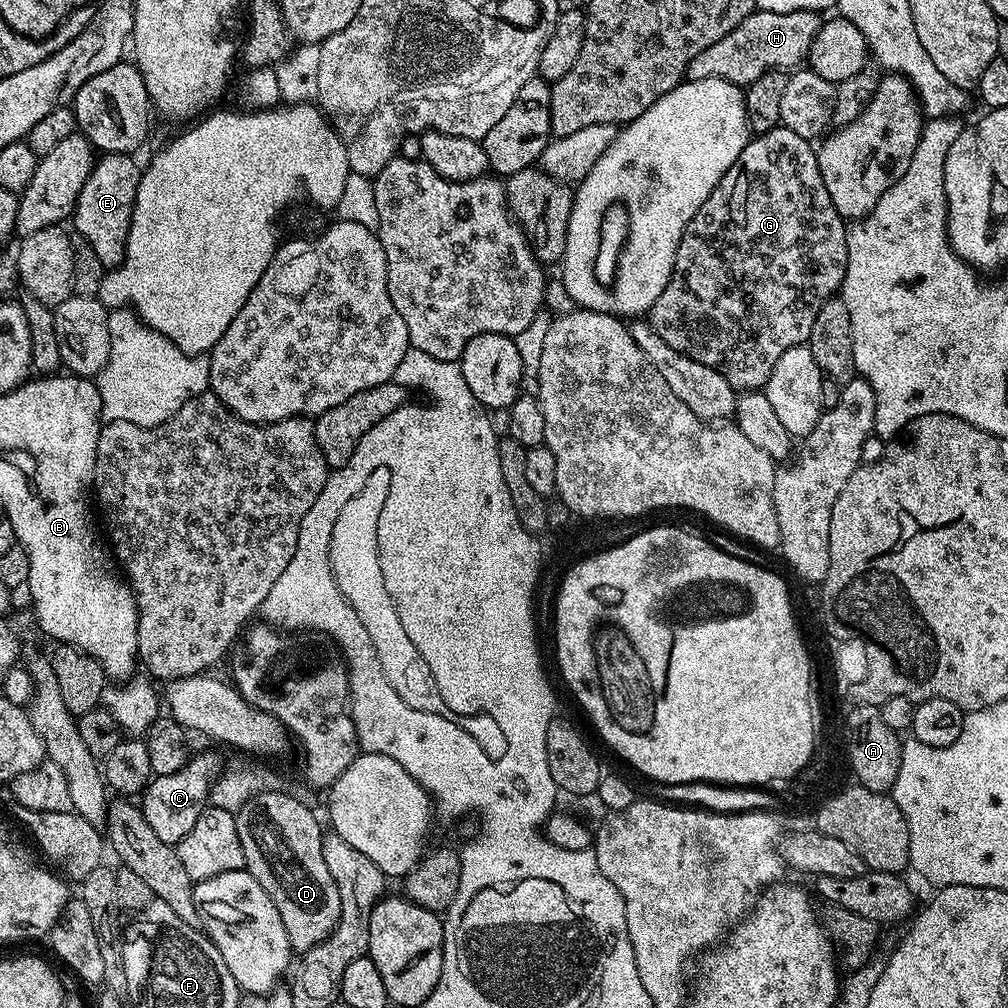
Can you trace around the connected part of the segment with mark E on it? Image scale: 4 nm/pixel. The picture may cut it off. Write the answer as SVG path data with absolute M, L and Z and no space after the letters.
M106 152L92 167L82 194L78 194L76 208L70 217L71 227L86 242L90 242L94 254L98 254L105 270L120 267L126 254L126 240L130 234L130 218L134 214L134 198L138 194L138 182L142 171L131 155L126 152Z

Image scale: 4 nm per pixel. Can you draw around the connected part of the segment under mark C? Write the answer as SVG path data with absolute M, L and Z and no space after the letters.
M204 752L201 756L193 755L182 766L182 770L157 776L149 783L142 793L144 817L146 822L150 822L154 834L162 838L162 842L175 846L182 838L186 838L186 834L190 834L194 822L198 822L204 809L209 807L212 785L221 772L219 758L212 752Z

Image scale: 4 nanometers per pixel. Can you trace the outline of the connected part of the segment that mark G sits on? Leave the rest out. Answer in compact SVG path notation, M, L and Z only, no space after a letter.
M783 126L771 128L768 132L762 132L753 135L749 139L747 146L742 150L742 154L738 154L738 162L734 162L734 166L730 166L730 170L726 170L726 174L722 178L722 182L718 182L718 186L714 186L714 190L710 194L710 198L706 198L706 202L702 202L702 206L698 210L698 214L694 214L694 218L690 218L690 222L686 226L686 230L680 239L680 245L676 251L676 257L672 263L672 280L666 286L666 290L662 290L662 294L658 294L658 302L654 302L652 311L647 313L646 319L652 325L652 329L658 334L658 338L662 338L662 342L666 342L666 346L674 346L674 350L678 350L682 354L686 354L690 358L694 358L698 362L702 362L711 368L719 367L720 372L726 378L726 382L730 382L733 388L737 390L760 390L767 384L770 374L774 370L774 362L778 362L778 358L782 358L782 354L787 348L799 348L807 345L810 338L810 330L814 330L814 318L818 314L821 306L827 300L833 299L839 293L841 284L844 283L844 275L846 274L846 262L848 261L848 228L844 217L838 214L838 210L830 202L830 194L826 194L826 186L822 182L822 174L818 170L818 162L816 161L816 148L807 140L803 140L798 134L794 134L794 130Z

